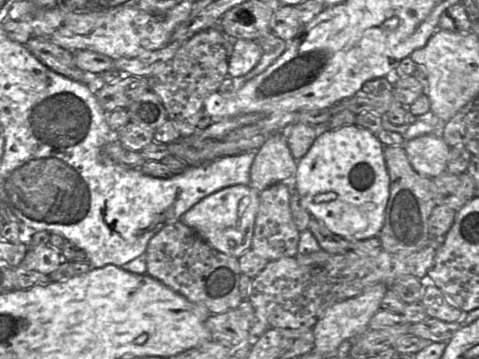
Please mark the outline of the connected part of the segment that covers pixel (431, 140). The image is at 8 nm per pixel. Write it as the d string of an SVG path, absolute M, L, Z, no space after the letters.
M426 134L404 143L412 168L421 176L435 178L447 170L450 147L443 137Z

